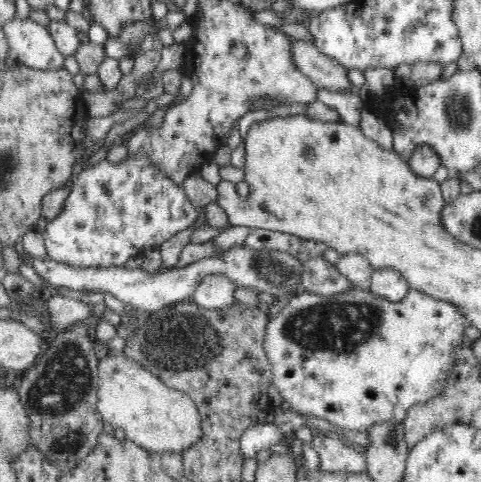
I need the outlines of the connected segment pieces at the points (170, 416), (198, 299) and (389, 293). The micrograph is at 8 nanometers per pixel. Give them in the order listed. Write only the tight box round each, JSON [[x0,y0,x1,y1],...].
[[97,351,204,454],[189,274,238,310],[369,269,408,301]]

